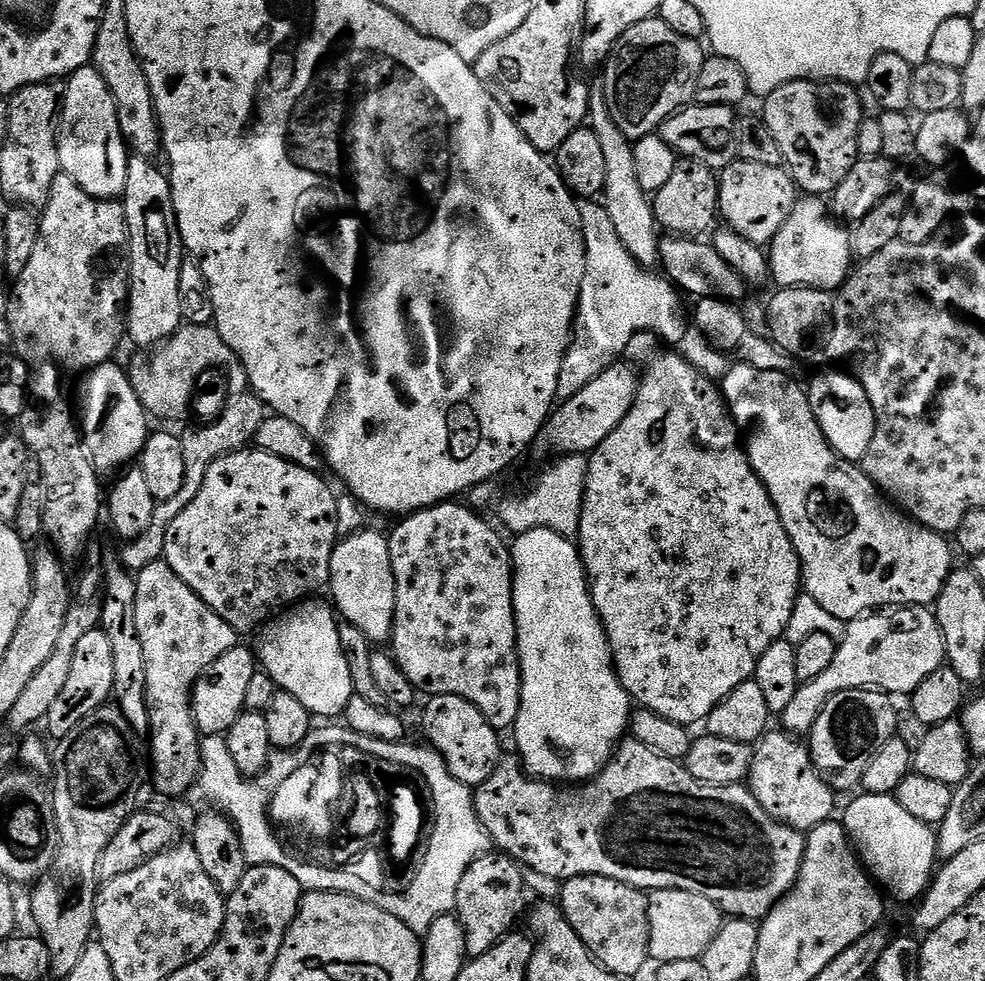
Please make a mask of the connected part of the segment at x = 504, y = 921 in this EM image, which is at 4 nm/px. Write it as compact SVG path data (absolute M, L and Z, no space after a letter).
M489 850L462 874L454 915L466 934L469 957L486 954L503 936L517 927L516 919L524 908L524 876L521 865L499 850Z

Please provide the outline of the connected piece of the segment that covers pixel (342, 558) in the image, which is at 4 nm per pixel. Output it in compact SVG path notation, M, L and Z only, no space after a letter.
M372 531L345 536L337 543L330 562L328 582L335 611L347 623L358 626L373 645L384 646L391 641L394 626L394 566L390 566L387 535L383 531Z

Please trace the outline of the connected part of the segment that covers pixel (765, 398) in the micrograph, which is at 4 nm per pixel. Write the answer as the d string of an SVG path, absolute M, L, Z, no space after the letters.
M736 362L729 367L728 373L723 378L722 391L724 401L728 403L728 411L732 414L732 421L736 423L737 428L746 430L746 451L750 466L766 486L766 490L778 510L778 518L782 518L782 526L786 526L786 534L790 534L790 542L794 542L794 550L800 559L803 591L812 596L814 602L818 602L818 606L822 606L822 610L830 610L830 614L834 614L834 618L845 622L856 620L865 614L875 613L877 610L892 610L897 606L935 605L938 594L954 567L954 561L952 561L953 545L949 541L948 545L944 541L947 539L941 533L930 530L926 525L918 523L901 509L889 503L880 489L876 487L876 483L864 473L863 467L857 466L853 461L844 460L833 450L830 442L826 442L826 438L822 434L822 426L818 426L818 418L814 418L814 410L808 401L805 385L799 379L793 379L786 373L778 373L774 370L759 372L754 366Z

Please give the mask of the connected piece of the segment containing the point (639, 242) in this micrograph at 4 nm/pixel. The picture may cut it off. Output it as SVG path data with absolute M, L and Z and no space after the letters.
M596 82L591 85L588 94L588 119L587 127L598 134L598 142L602 146L606 161L606 186L602 193L602 203L606 214L614 221L614 230L618 230L618 238L622 238L622 244L626 250L630 250L632 257L643 268L655 269L660 263L661 229L656 223L656 215L652 209L652 201L649 193L642 190L638 183L638 170L634 166L633 141L618 130L614 118L610 118L610 106L606 106L606 94L603 83Z

